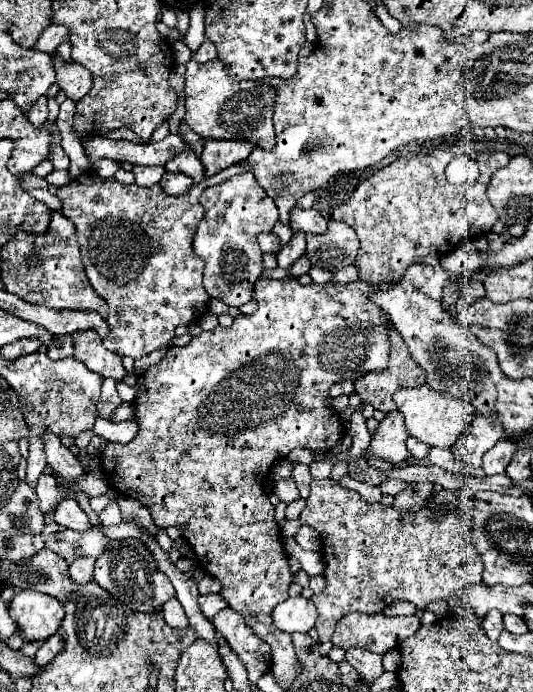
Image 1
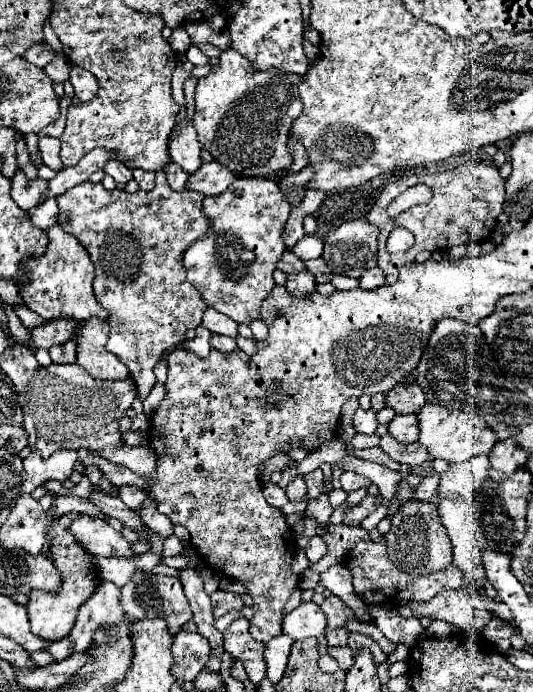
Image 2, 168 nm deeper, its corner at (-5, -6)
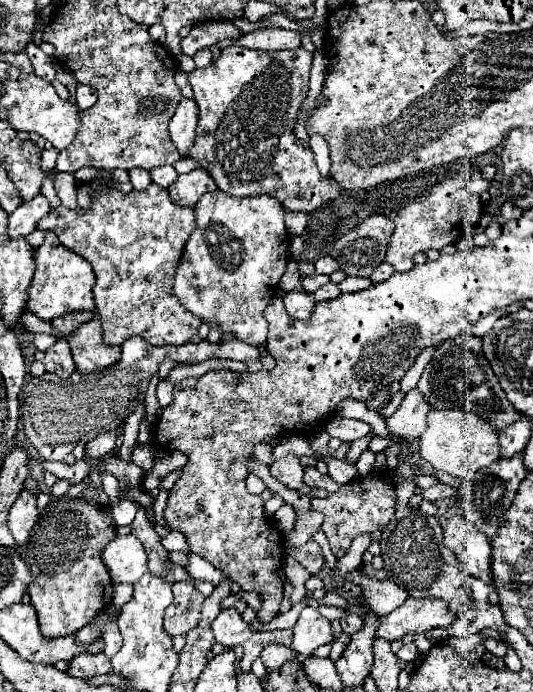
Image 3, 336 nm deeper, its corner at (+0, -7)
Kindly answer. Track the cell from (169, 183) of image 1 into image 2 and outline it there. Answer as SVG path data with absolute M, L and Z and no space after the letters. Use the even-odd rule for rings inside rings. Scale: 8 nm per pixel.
M173 162L167 164L165 174L167 174L167 184L169 184L171 190L183 190L185 184L187 184L187 180L189 180L189 174L183 172L183 170L181 170L177 164L173 164Z

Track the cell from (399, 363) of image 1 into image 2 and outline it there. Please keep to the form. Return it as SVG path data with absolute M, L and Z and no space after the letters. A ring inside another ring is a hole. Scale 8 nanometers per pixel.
M401 380L397 384L397 388L391 388L391 392L385 394L385 406L393 408L397 414L415 412L423 404L425 404L425 394L415 380L411 380L409 384L405 384L405 380Z

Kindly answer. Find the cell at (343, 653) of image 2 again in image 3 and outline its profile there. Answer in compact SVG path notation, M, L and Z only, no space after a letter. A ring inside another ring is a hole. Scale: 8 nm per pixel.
M342 633L342 635L332 643L332 651L330 651L330 659L332 659L332 661L336 661L336 659L342 655L342 651L344 651L346 645L348 645L348 641L350 641L350 635L348 635L348 633Z

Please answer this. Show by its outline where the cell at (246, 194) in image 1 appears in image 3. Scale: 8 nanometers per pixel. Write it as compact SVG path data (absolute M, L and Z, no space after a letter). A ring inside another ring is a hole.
M220 191L206 193L200 197L198 205L194 207L196 229L188 237L176 277L174 277L174 293L186 311L200 317L204 323L216 323L222 333L232 333L236 339L248 345L264 345L268 323L264 319L264 309L272 295L276 293L278 281L286 271L288 265L288 247L290 235L284 225L284 211L278 199L270 195L260 197L230 197Z

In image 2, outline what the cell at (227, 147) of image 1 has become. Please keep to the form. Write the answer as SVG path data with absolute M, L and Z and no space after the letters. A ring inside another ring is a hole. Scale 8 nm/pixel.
M211 160L189 176L187 190L195 190L205 196L215 196L219 192L225 192L235 178L237 178L235 172L231 172L227 166L219 164L217 160Z

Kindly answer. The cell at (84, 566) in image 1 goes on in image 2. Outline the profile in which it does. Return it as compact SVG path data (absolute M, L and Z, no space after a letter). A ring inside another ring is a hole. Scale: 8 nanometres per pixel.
M97 578L97 588L89 596L89 600L79 608L77 622L69 632L67 640L73 644L75 652L85 652L93 644L93 630L101 624L115 624L125 620L123 608L119 604L119 588L109 582Z

